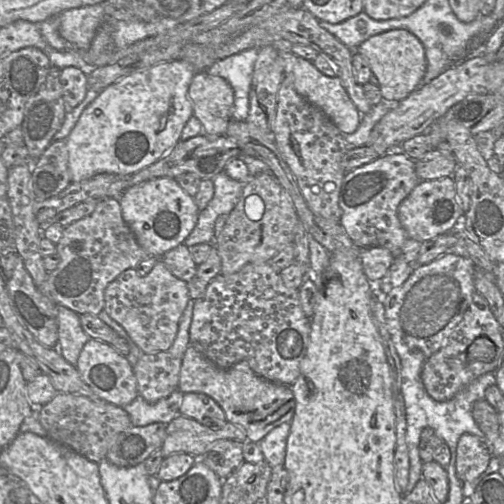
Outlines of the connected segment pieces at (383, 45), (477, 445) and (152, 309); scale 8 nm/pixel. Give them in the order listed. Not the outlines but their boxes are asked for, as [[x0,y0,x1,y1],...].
[[355,29,427,102],[455,434,492,482],[103,260,190,354]]

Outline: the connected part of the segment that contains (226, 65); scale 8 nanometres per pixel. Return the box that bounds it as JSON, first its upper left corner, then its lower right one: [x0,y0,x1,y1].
[205,48,260,120]

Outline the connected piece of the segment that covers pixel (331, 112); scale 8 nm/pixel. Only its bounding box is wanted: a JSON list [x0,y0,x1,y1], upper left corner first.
[278,50,362,134]

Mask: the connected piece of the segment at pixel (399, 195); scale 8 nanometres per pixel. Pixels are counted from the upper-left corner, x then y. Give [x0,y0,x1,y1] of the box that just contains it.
[339,153,419,257]

